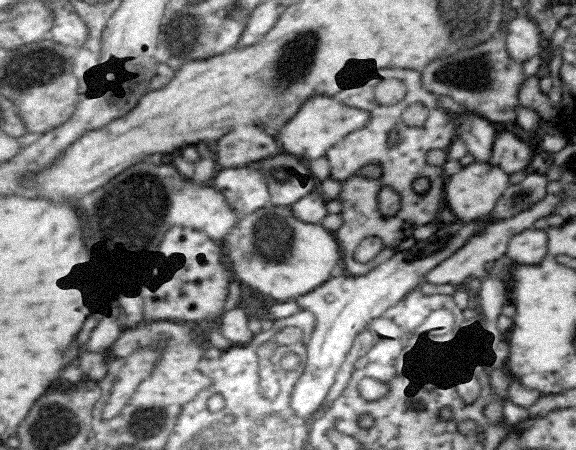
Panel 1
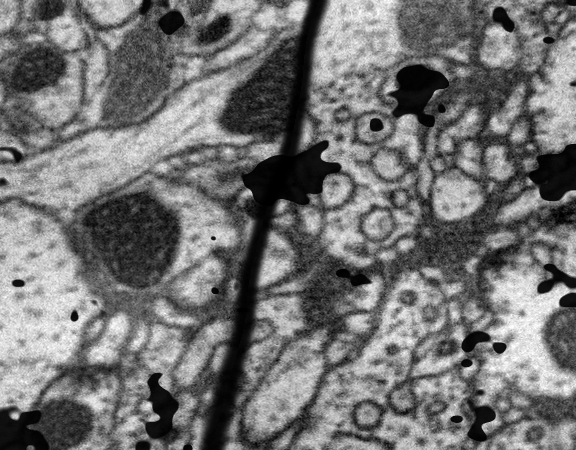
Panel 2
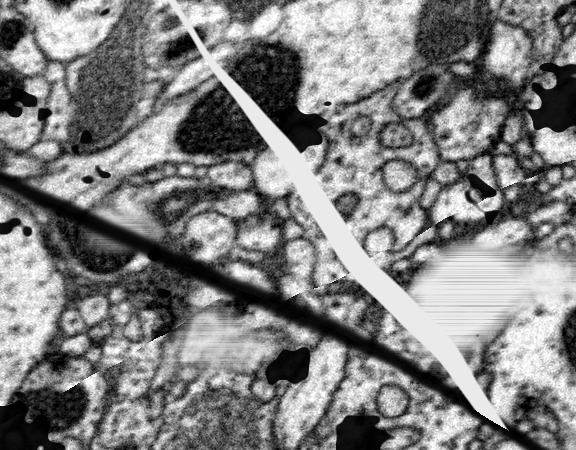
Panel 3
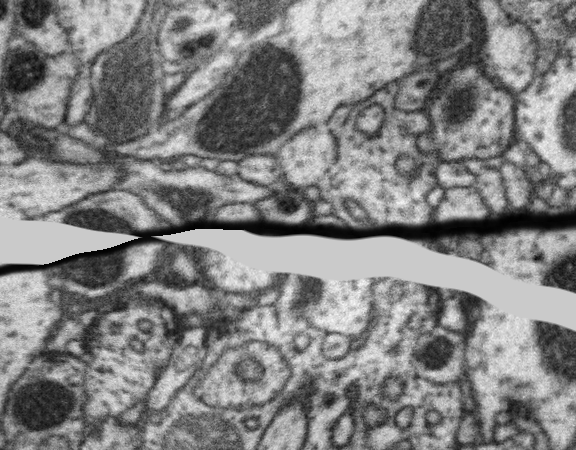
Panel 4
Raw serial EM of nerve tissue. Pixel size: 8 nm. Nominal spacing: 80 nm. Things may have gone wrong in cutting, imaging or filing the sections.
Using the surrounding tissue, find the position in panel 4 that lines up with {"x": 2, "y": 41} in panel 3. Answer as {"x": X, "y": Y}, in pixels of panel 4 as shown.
{"x": 29, "y": 18}

